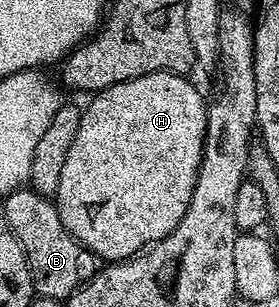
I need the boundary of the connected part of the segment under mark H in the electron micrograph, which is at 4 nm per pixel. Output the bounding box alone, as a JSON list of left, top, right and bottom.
[53,70,207,264]

